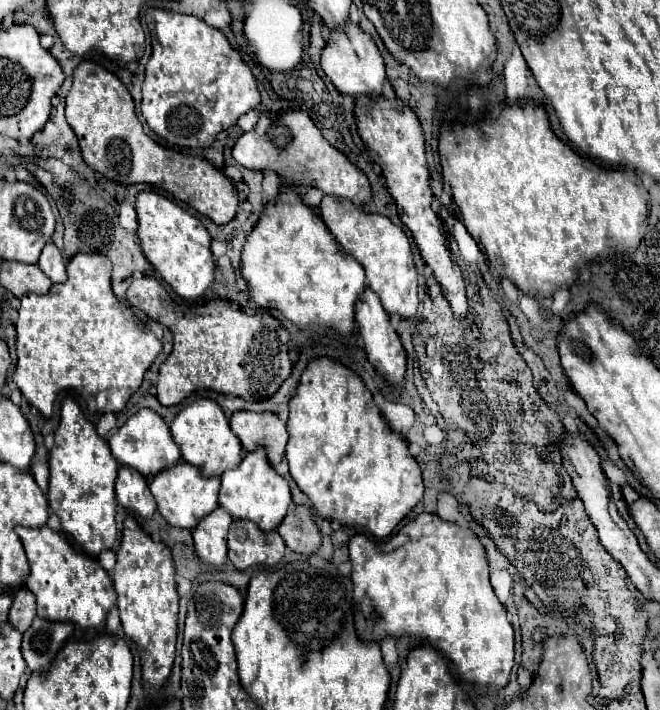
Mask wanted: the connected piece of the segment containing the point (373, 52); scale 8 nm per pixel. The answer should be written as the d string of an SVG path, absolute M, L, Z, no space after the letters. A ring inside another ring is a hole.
M347 21L339 33L329 33L329 41L325 49L321 51L321 69L325 75L333 81L339 93L359 97L359 95L371 95L379 97L383 91L385 81L385 63L383 57L371 39L369 33L365 33L359 25Z

